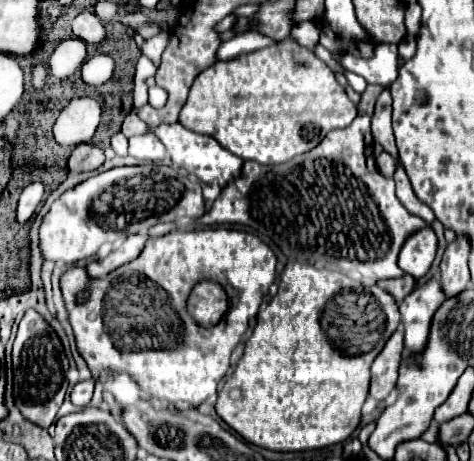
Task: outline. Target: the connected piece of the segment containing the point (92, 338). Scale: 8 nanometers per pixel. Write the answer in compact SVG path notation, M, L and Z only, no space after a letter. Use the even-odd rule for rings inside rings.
M219 227L215 229L192 231L172 231L172 233L162 235L162 237L152 237L152 239L148 239L144 251L142 251L134 261L130 261L130 263L126 263L126 265L114 269L110 275L106 275L106 277L102 277L102 279L94 279L94 283L90 283L90 279L86 279L86 269L84 269L84 267L72 267L72 269L68 269L68 271L62 275L60 287L62 287L62 295L64 295L64 301L66 301L68 315L70 315L70 323L72 323L74 335L76 335L78 351L80 351L80 355L86 359L86 363L88 363L88 367L90 367L90 371L92 371L94 375L98 375L100 369L126 371L126 373L130 373L130 375L136 379L136 383L142 387L144 393L148 393L148 395L152 395L152 397L158 397L158 399L168 399L170 403L174 403L174 401L186 401L186 403L198 407L202 401L206 401L210 395L216 393L218 381L226 375L226 371L228 371L228 367L230 367L230 353L232 353L232 349L240 343L240 337L242 337L244 331L248 329L248 321L250 321L252 317L256 317L258 307L260 307L260 303L262 303L262 297L268 293L268 289L270 289L270 285L274 283L274 279L276 279L276 255L272 253L272 249L270 249L266 243L262 243L258 237L254 237L254 235L250 235L250 233ZM202 279L212 279L212 281L220 283L220 285L226 289L228 297L230 297L230 307L228 307L226 315L224 315L222 321L220 321L218 325L214 325L212 329L202 329L202 327L198 327L198 325L194 323L194 319L186 313L186 301L182 301L182 297L188 297L190 289L192 289L198 281L202 281ZM86 283L90 283L90 295L86 297L84 303L78 303L78 299L74 299L74 295L78 295L78 291L82 291L82 287L86 287Z

